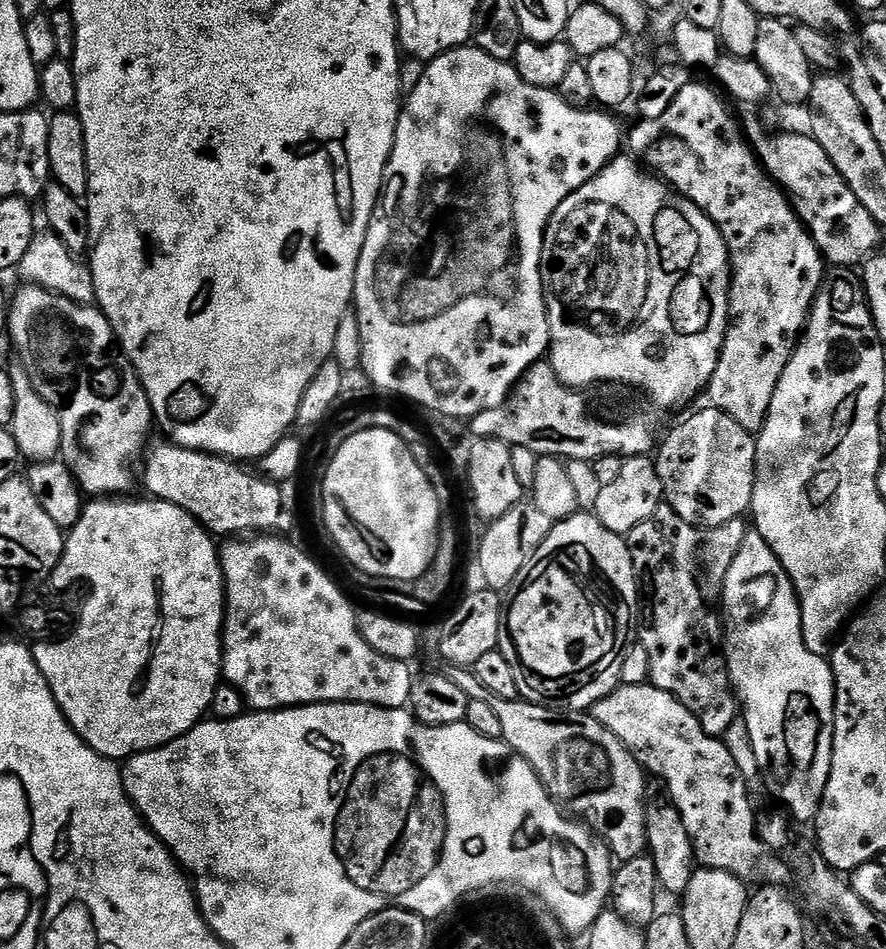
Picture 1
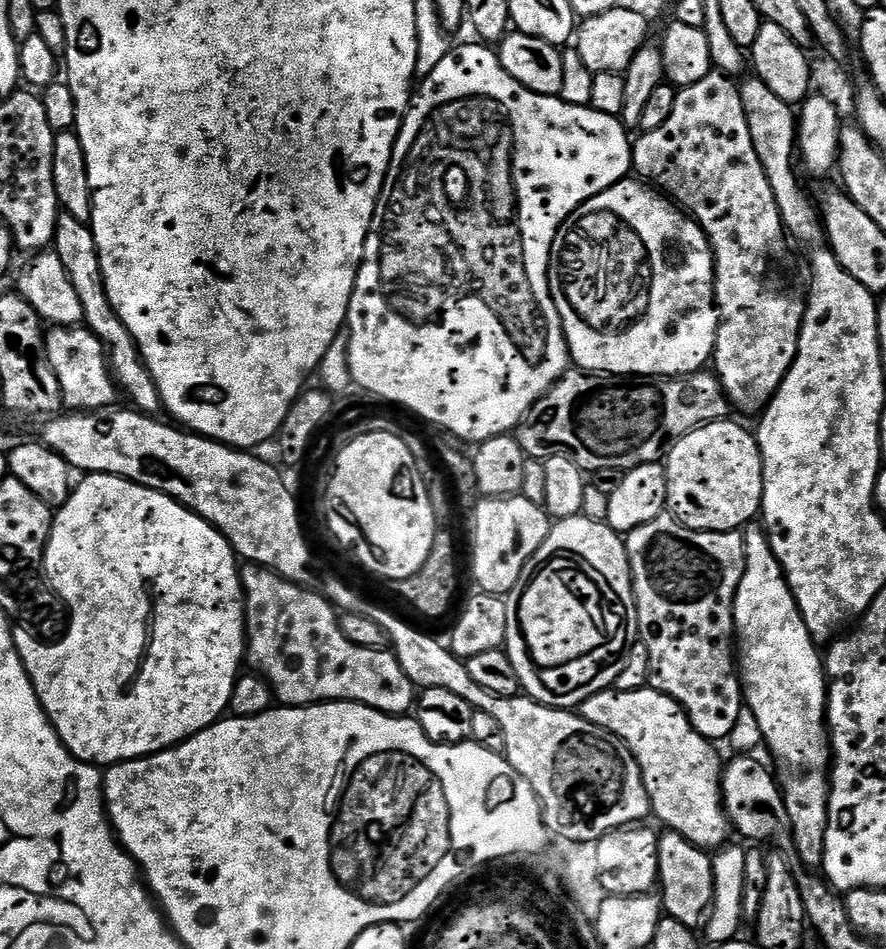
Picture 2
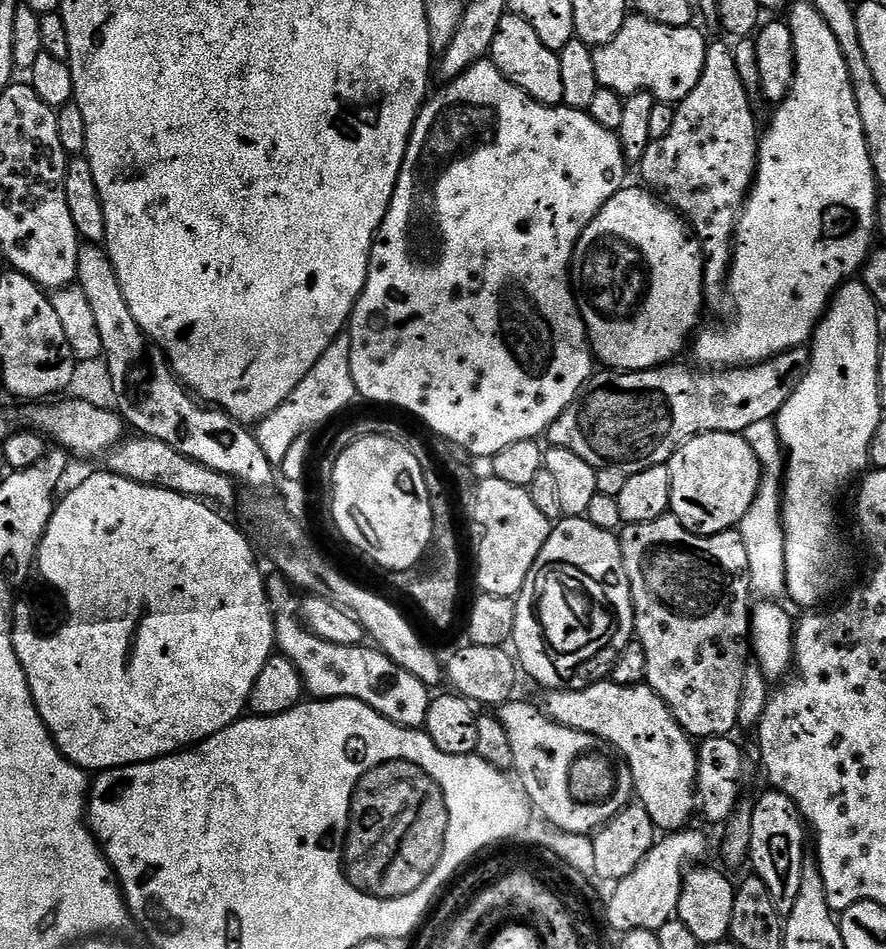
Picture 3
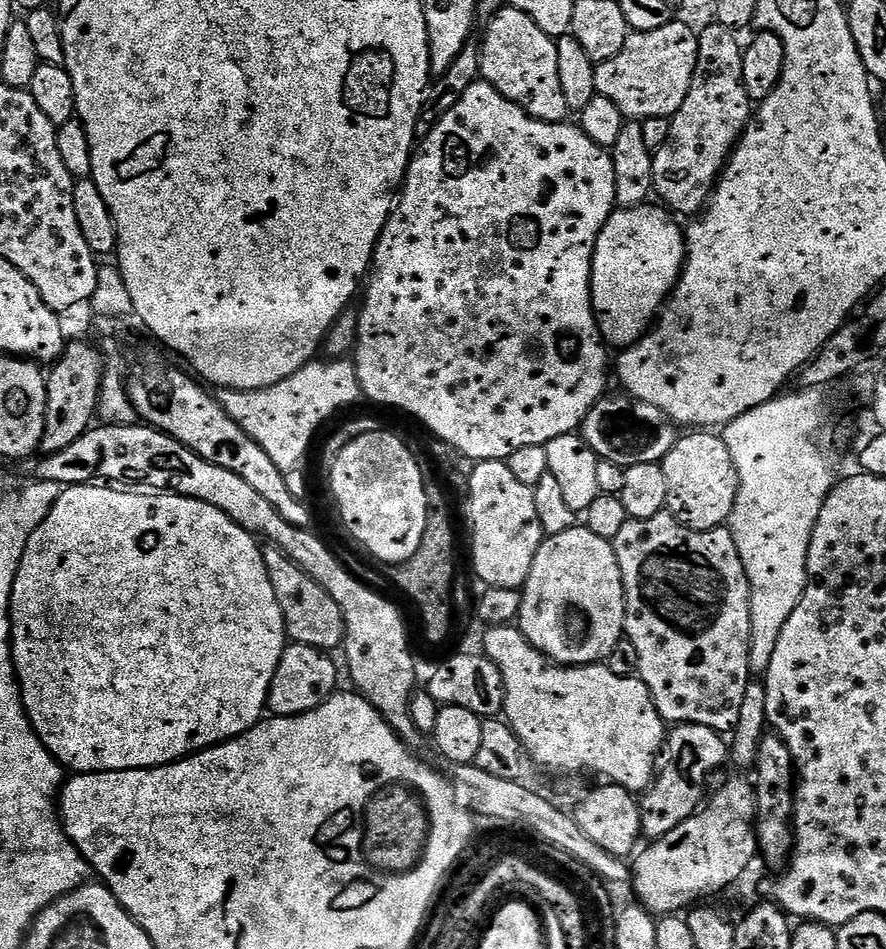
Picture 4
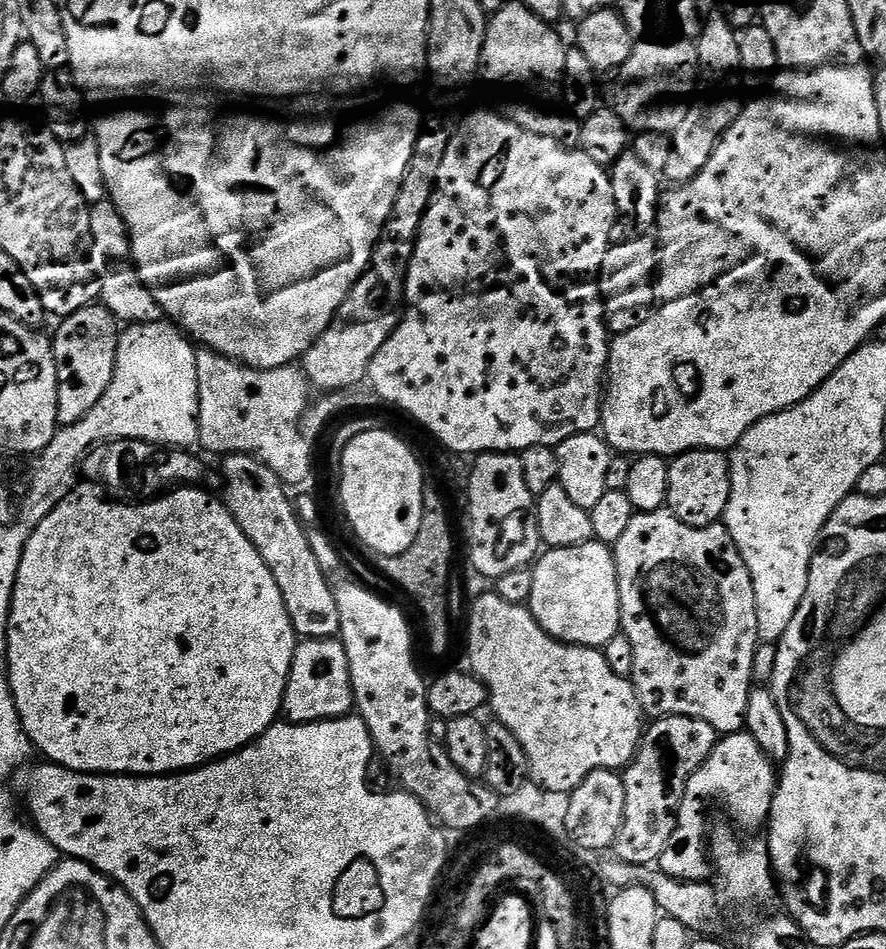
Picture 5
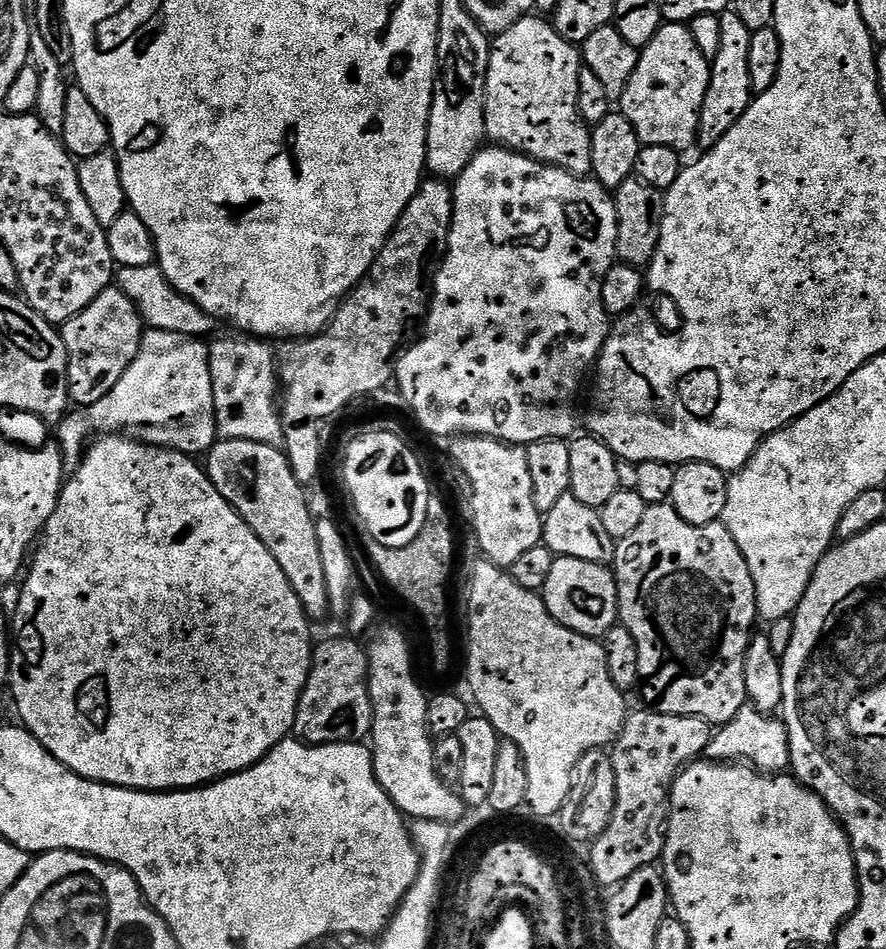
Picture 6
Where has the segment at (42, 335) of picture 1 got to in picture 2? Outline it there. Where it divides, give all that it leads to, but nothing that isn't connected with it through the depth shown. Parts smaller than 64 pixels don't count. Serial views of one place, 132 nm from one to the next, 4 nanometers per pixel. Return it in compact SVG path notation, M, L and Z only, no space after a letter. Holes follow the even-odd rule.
M53 327L44 337L50 366L58 378L62 404L68 410L110 408L117 403L118 389L113 380L102 342L87 327Z

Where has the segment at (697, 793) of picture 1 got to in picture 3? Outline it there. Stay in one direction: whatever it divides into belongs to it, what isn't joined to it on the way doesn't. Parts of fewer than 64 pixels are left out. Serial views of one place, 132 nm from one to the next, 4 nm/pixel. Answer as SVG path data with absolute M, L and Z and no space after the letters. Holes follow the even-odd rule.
M611 682L585 688L561 688L547 693L546 711L557 724L596 736L612 745L628 765L638 803L647 810L657 829L678 832L697 811L696 753L693 737L672 717L668 704L647 683L633 688Z

